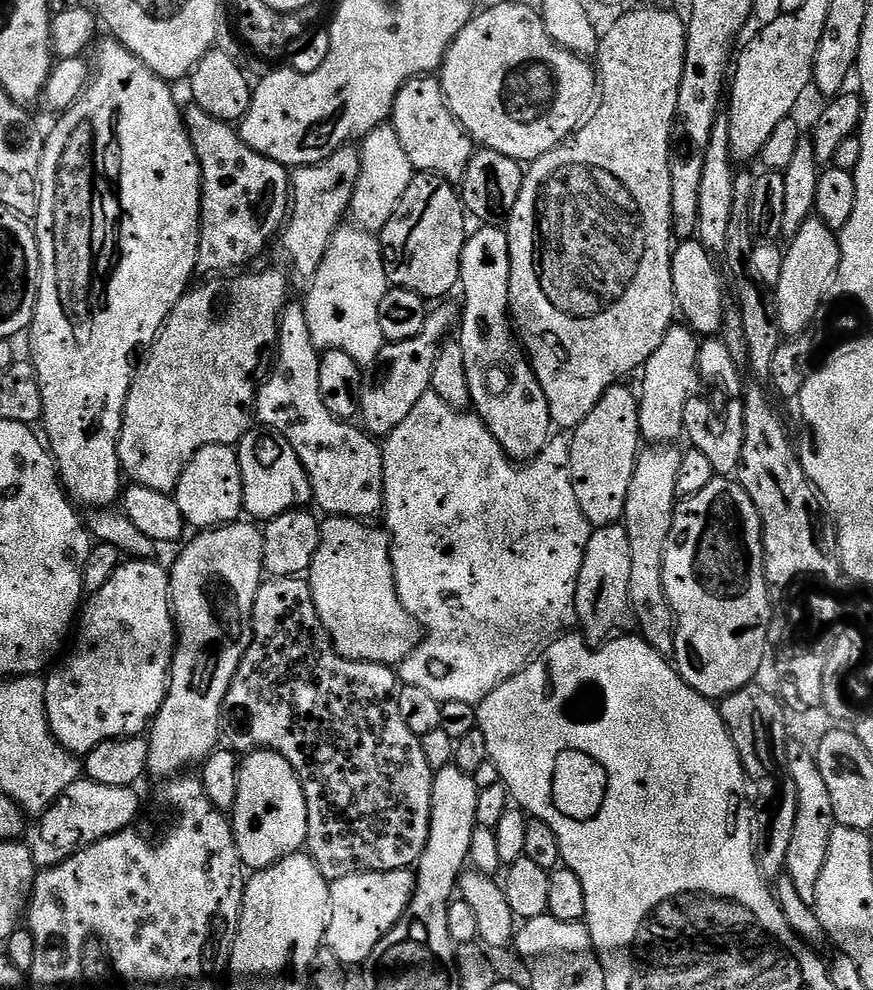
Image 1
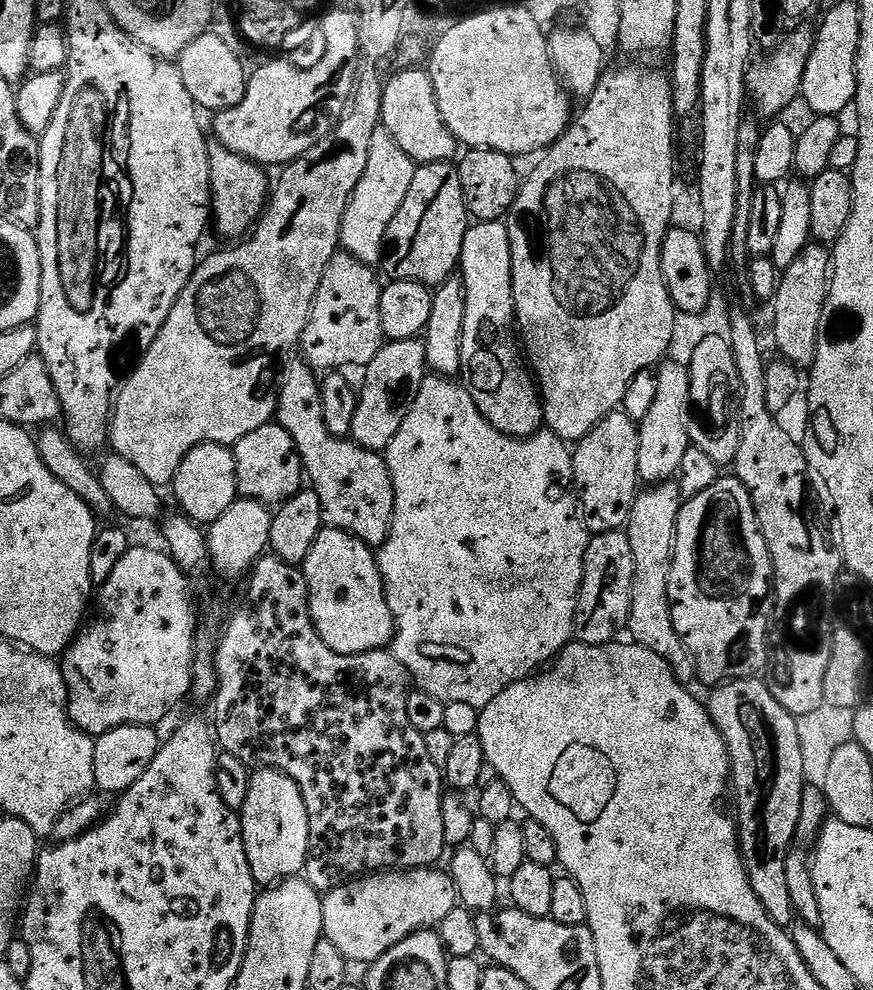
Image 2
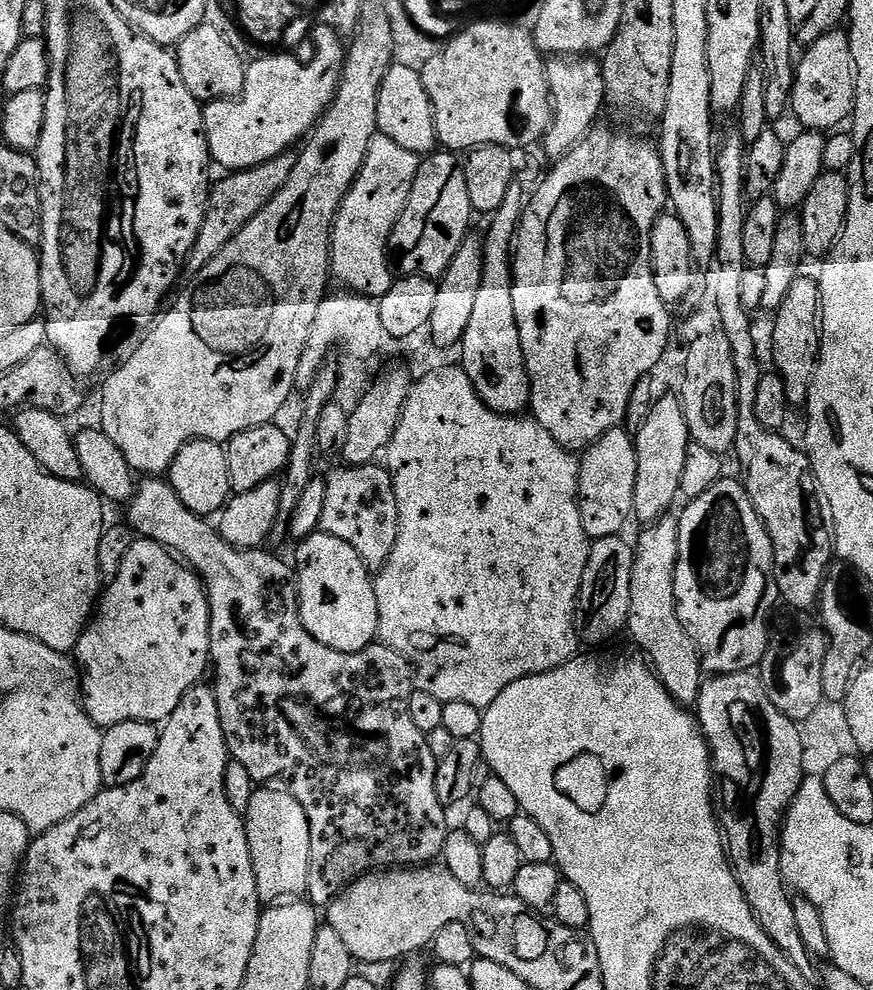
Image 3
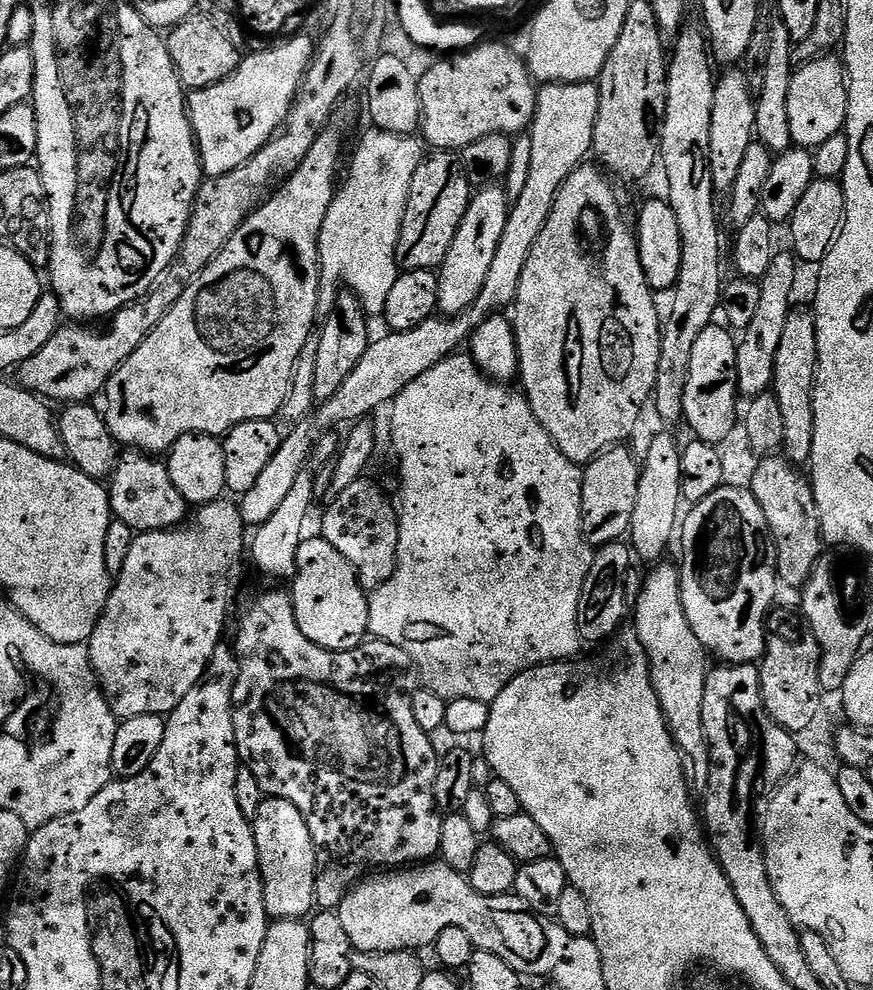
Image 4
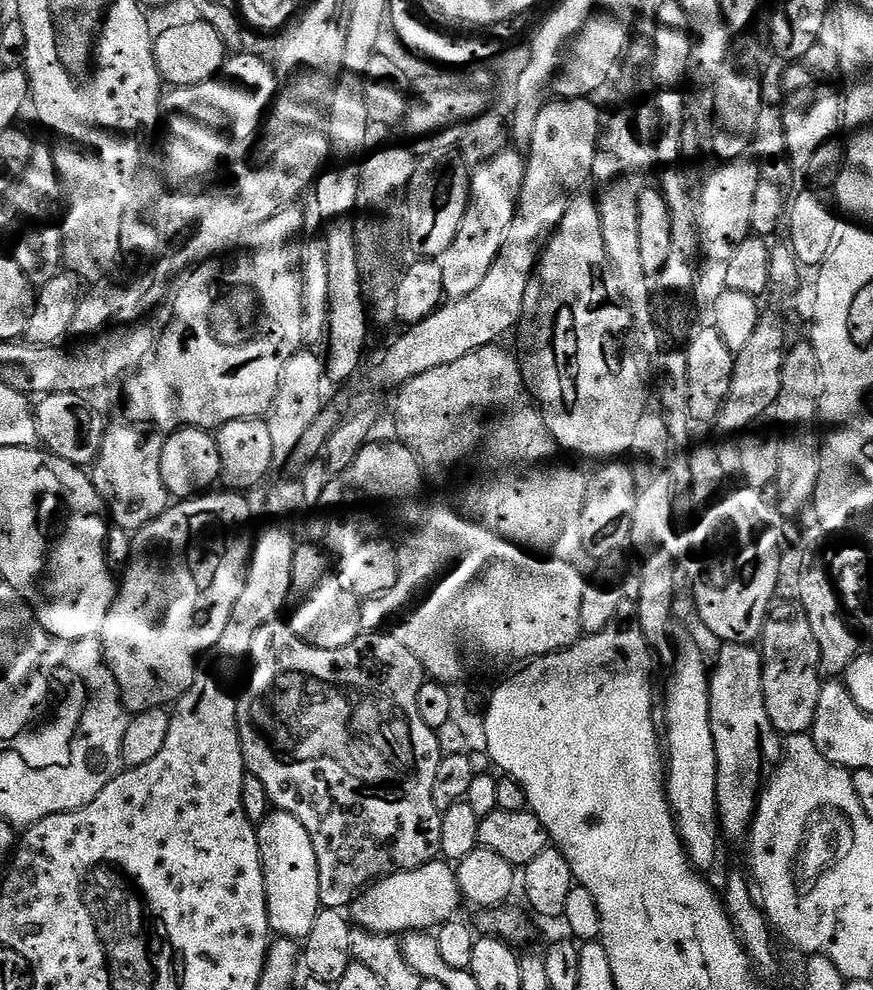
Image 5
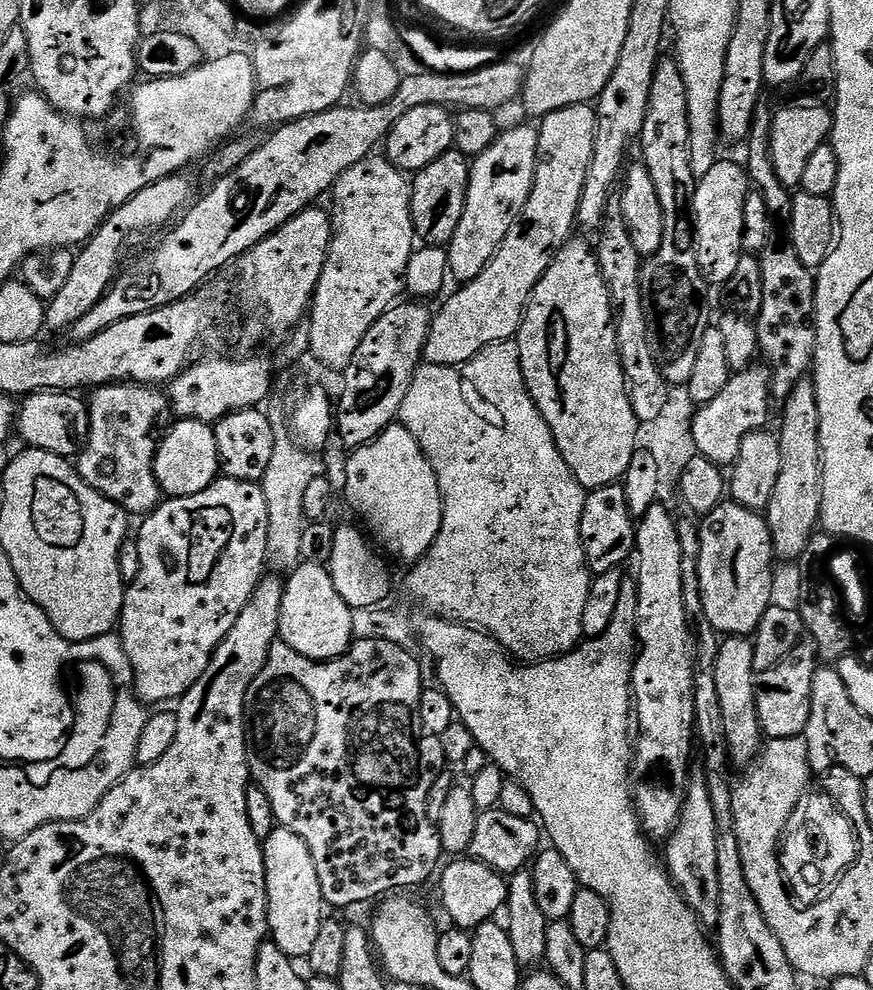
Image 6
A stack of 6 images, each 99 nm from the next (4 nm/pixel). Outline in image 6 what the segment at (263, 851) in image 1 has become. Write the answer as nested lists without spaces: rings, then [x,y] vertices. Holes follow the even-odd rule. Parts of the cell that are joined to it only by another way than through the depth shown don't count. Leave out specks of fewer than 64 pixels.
[[[277,826],[262,843],[271,943],[279,946],[287,956],[306,958],[326,919],[326,905],[322,886],[318,882],[318,870],[314,870],[314,858],[306,842],[302,842],[302,838],[298,838],[298,834],[289,828]]]

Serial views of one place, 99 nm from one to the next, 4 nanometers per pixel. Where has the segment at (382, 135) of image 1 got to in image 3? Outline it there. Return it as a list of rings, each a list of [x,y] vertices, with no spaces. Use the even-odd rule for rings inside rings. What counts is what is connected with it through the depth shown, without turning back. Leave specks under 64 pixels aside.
[[[378,134],[370,142],[370,150],[366,150],[362,170],[356,175],[356,181],[352,183],[352,189],[346,194],[332,227],[330,276],[335,283],[337,280],[345,289],[373,298],[382,297],[391,290],[394,273],[388,262],[388,239],[410,198],[410,190],[414,186],[414,178],[418,174],[421,163],[421,157],[417,153],[398,146],[394,138],[386,138]]]

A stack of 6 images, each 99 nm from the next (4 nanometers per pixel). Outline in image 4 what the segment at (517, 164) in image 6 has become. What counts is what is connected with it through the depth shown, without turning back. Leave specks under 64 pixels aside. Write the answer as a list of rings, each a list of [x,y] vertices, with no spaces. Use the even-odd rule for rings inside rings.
[[[484,186],[480,192],[468,201],[468,209],[458,226],[458,234],[454,234],[454,242],[450,242],[450,250],[446,250],[446,258],[438,269],[438,302],[437,309],[445,317],[459,316],[467,312],[472,304],[482,294],[482,286],[486,286],[486,277],[490,275],[490,266],[494,266],[494,254],[498,254],[498,242],[502,242],[502,230],[506,230],[510,201],[507,191],[500,186]]]

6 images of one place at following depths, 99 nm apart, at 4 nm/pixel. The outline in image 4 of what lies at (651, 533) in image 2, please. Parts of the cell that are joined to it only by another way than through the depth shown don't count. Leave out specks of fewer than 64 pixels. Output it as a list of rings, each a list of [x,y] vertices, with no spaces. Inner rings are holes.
[[[660,562],[655,565],[656,568],[652,573],[649,574],[648,577],[644,580],[644,585],[640,588],[640,593],[635,593],[634,596],[634,604],[636,600],[636,625],[634,625],[634,631],[638,639],[642,642],[642,646],[646,650],[646,654],[648,655],[648,665],[650,666],[650,670],[652,671],[652,685],[654,686],[654,690],[658,694],[658,702],[662,706],[662,714],[666,718],[666,722],[668,723],[668,729],[670,730],[670,734],[672,735],[672,741],[679,746],[680,754],[684,757],[687,767],[690,769],[690,780],[693,785],[696,784],[698,786],[697,789],[703,790],[708,787],[708,739],[706,738],[706,730],[704,729],[704,723],[702,722],[702,698],[706,698],[706,678],[708,677],[708,673],[710,671],[710,663],[708,664],[708,660],[710,661],[709,653],[702,646],[702,642],[698,642],[698,638],[694,634],[694,630],[690,630],[690,622],[686,622],[686,610],[682,606],[682,602],[680,601],[680,570],[679,567],[674,563],[672,564],[664,564],[665,562]]]

